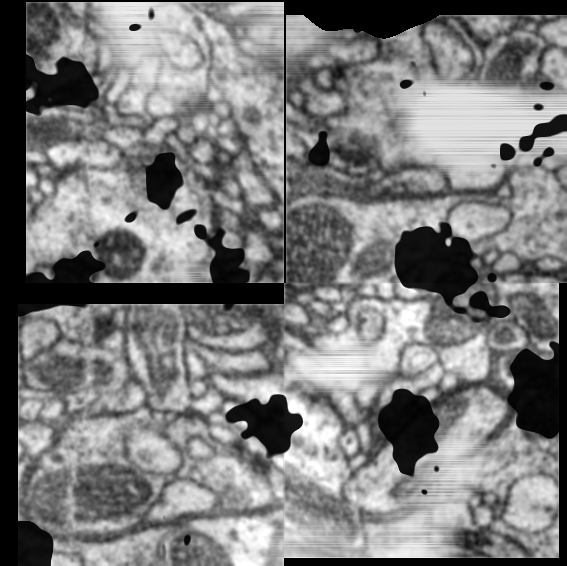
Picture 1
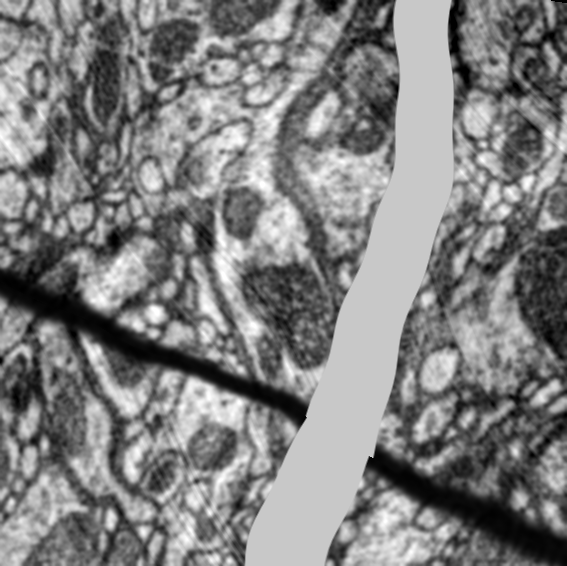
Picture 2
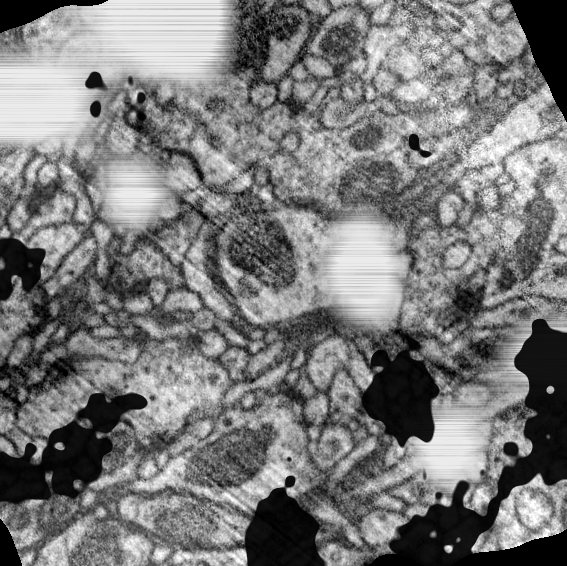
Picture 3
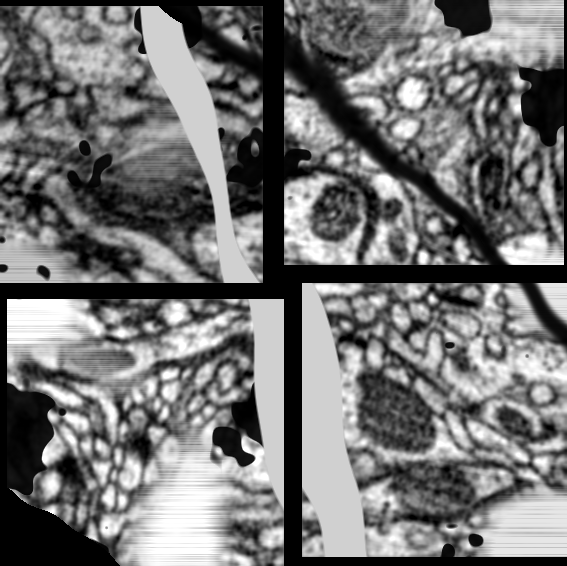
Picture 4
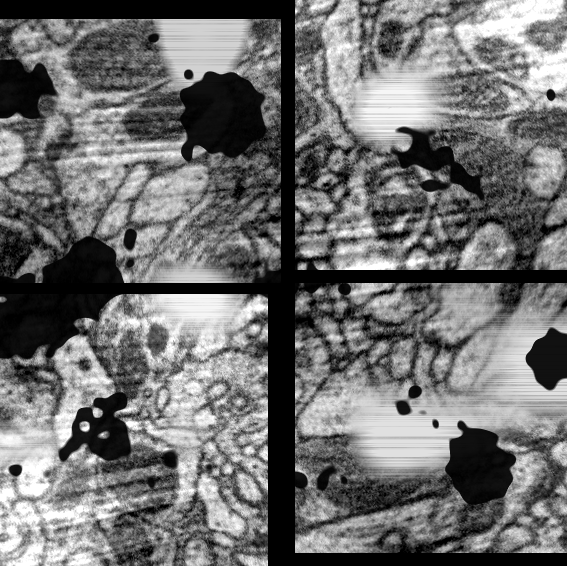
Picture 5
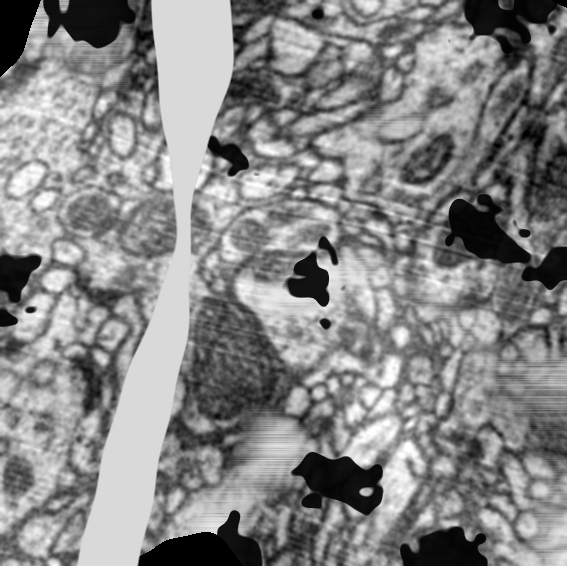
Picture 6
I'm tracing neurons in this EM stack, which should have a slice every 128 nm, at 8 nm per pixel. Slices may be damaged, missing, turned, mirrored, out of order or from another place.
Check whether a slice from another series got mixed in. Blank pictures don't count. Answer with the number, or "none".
5

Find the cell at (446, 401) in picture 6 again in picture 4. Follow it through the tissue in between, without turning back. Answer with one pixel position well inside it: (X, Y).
(139, 420)

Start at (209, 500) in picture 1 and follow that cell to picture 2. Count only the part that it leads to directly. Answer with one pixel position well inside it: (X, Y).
(321, 112)

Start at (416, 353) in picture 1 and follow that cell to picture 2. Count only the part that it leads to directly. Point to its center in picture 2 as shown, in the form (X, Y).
(168, 383)

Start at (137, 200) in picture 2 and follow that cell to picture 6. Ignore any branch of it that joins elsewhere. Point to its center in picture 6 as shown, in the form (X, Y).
(406, 395)

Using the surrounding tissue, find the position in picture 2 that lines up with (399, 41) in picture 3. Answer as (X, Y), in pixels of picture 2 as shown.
(494, 115)

